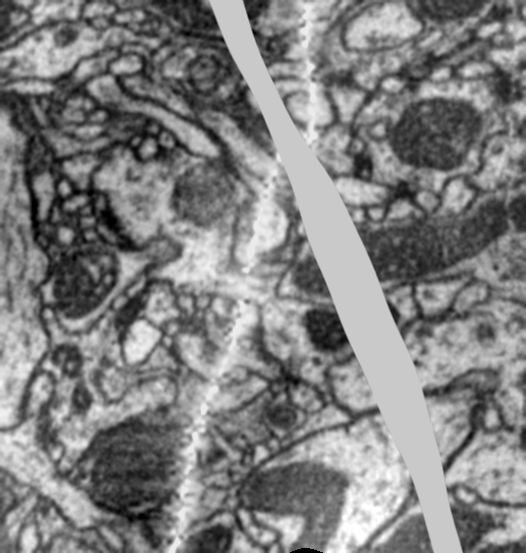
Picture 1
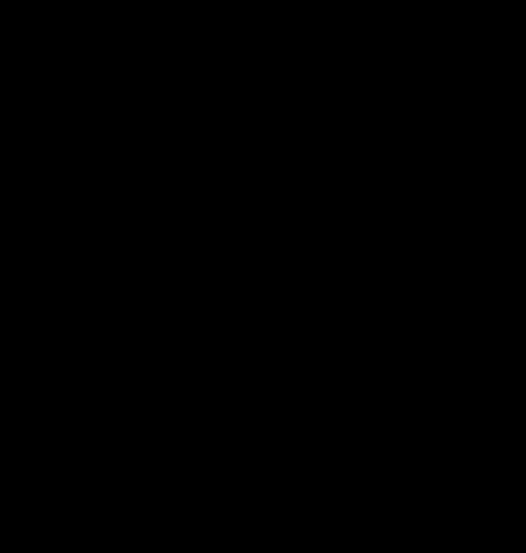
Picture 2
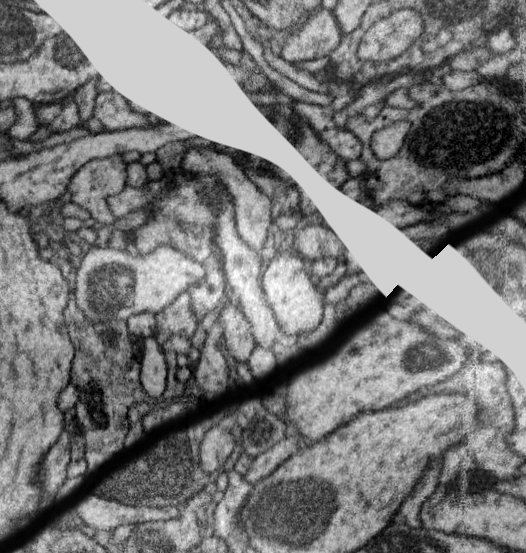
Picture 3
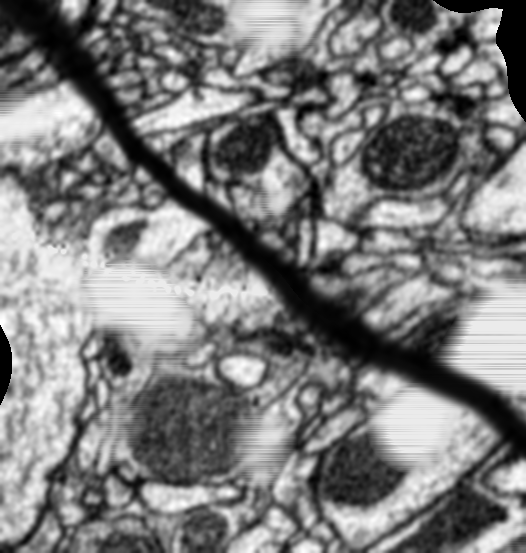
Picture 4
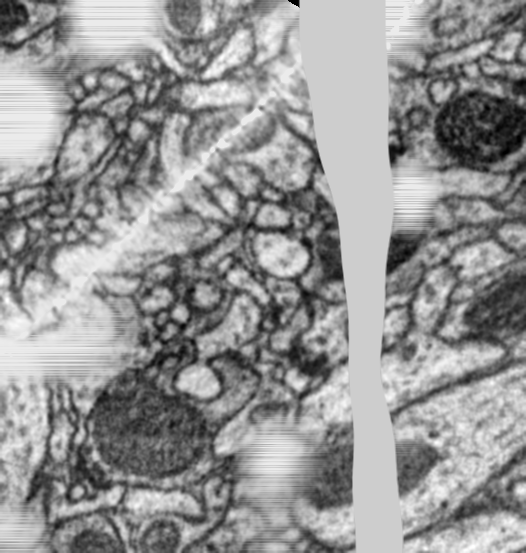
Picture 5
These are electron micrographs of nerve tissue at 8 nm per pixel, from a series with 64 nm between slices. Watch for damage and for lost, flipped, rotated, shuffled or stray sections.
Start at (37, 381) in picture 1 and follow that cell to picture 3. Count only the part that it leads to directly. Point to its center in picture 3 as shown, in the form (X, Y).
(69, 399)

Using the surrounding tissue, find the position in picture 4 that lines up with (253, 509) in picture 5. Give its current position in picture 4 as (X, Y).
(296, 504)

